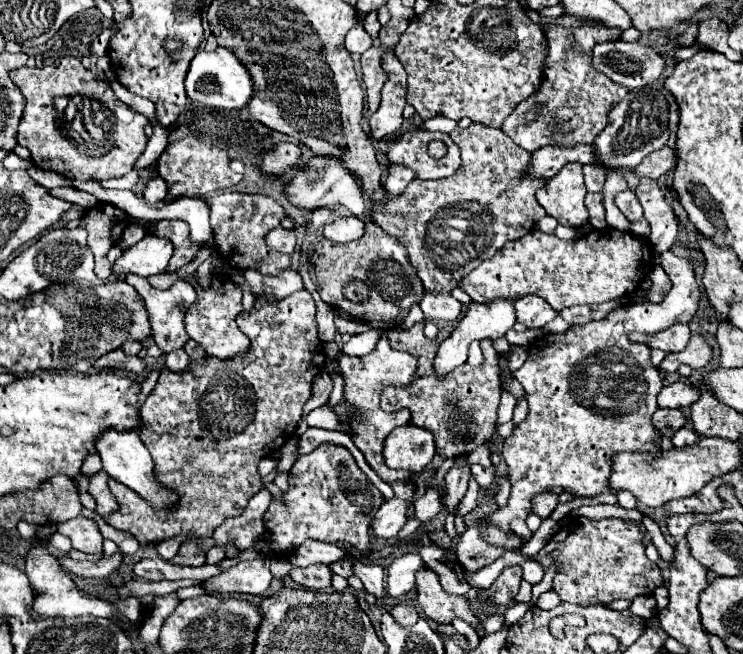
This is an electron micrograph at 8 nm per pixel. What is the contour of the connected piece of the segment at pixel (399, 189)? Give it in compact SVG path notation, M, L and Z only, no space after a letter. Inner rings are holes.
M390 164L390 172L386 178L384 188L392 194L392 196L400 196L404 192L404 188L416 178L416 174L410 168L404 168L400 164Z

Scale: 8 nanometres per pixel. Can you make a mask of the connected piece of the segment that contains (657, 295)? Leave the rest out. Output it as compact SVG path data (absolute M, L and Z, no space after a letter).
M654 266L650 272L650 280L652 280L652 288L648 292L648 300L650 302L660 302L672 288L672 282L668 278L668 274L662 270L662 266Z

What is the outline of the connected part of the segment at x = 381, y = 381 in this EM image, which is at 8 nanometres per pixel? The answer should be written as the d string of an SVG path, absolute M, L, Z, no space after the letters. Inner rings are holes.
M382 336L380 344L376 346L374 352L366 354L366 356L338 356L338 358L328 358L326 356L326 368L330 368L332 364L336 364L338 374L344 378L344 398L346 404L350 404L350 410L346 412L346 424L350 430L350 438L352 442L362 450L366 462L370 464L370 468L384 480L384 482L408 482L410 472L404 470L392 470L384 464L382 458L382 448L384 448L384 440L390 434L392 428L396 426L404 426L410 422L412 414L408 412L408 408L402 408L398 412L384 412L380 408L380 392L386 386L406 386L410 383L412 372L416 372L416 358L412 358L406 352L398 352L392 350L388 344L388 338Z

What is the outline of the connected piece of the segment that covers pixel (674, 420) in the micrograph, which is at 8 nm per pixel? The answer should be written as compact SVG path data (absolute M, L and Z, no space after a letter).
M664 408L664 410L656 410L654 412L654 416L652 416L652 424L654 424L654 428L660 432L660 434L664 434L664 436L672 436L672 432L676 432L678 428L682 428L684 424L686 424L686 420L684 420L684 416L682 416L682 412L680 410L668 410L668 408Z

